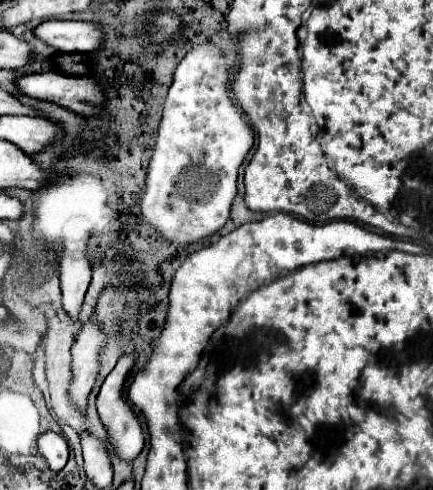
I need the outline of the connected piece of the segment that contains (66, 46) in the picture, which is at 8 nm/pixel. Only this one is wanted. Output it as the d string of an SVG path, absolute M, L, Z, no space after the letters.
M44 21L32 33L58 53L90 53L102 43L100 27L86 21Z

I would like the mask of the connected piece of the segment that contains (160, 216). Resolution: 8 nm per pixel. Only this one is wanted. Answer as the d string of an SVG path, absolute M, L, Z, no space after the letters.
M206 41L202 45L196 45L182 61L180 65L176 67L176 73L174 73L174 83L170 85L168 89L168 95L166 95L166 103L164 103L164 113L162 113L162 121L160 121L160 127L158 127L158 137L156 137L156 147L154 147L154 155L150 159L150 165L148 165L148 175L146 175L146 187L144 187L144 197L142 197L142 203L140 203L140 209L142 209L142 221L146 225L150 225L162 239L178 245L178 247L186 247L186 245L192 245L192 243L198 243L210 235L214 235L218 229L222 229L230 217L230 205L236 197L236 179L238 179L238 169L240 165L244 163L246 159L246 153L252 149L254 145L254 135L252 135L252 129L248 127L248 123L240 117L238 109L232 105L230 97L228 97L228 79L230 79L230 67L232 63L228 59L224 59L222 55L222 49L218 45L214 45L212 41Z

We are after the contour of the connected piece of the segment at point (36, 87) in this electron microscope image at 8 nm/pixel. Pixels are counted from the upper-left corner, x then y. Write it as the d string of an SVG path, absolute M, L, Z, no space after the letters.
M58 71L16 77L20 93L62 105L80 115L96 115L104 103L104 91L90 77L70 77Z

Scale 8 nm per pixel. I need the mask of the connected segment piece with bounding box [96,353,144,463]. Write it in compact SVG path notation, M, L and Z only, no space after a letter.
M132 353L120 357L118 365L112 369L112 373L110 373L110 375L106 377L106 381L102 383L100 393L98 393L98 399L96 399L98 415L100 415L100 421L102 421L104 427L106 427L108 441L110 441L116 457L120 457L120 459L126 461L126 463L132 463L132 461L138 457L138 453L142 451L142 447L144 447L144 433L142 433L140 421L138 421L136 413L130 409L130 405L128 405L128 403L124 401L124 397L122 397L122 385L124 385L126 375L132 371L132 365L134 365L134 355L132 355Z

